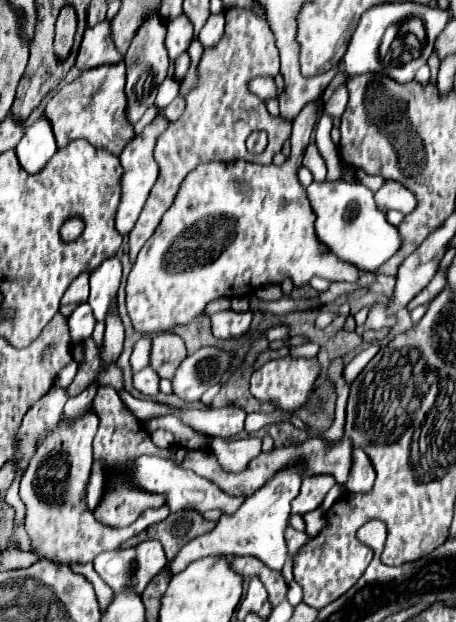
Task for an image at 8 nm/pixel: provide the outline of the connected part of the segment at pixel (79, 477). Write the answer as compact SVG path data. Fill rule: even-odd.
M90 411L80 419L60 421L40 443L36 445L36 455L28 463L20 481L20 499L26 505L26 531L32 537L40 557L54 557L60 563L88 563L94 561L98 553L114 551L118 545L148 529L150 525L162 521L170 509L158 507L144 511L130 527L112 529L98 523L92 511L86 509L84 493L92 467L92 439L98 429L98 415Z

